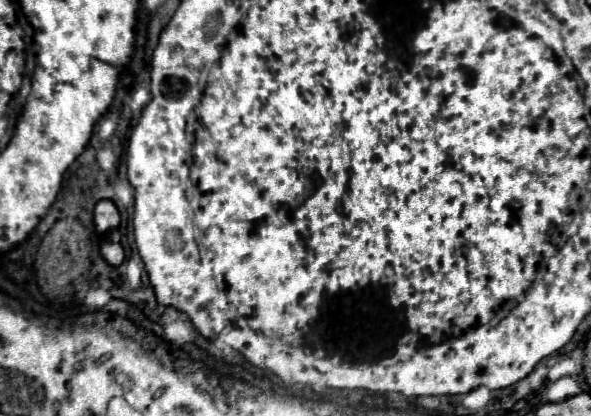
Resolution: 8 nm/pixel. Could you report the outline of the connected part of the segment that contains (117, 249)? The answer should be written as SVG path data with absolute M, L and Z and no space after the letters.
M100 243L100 255L112 267L118 267L124 261L124 249L120 243Z

